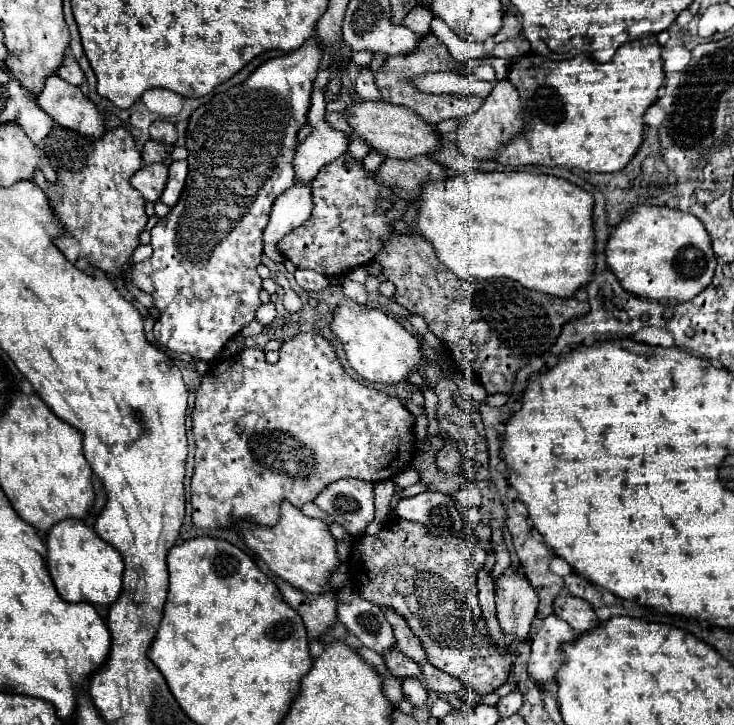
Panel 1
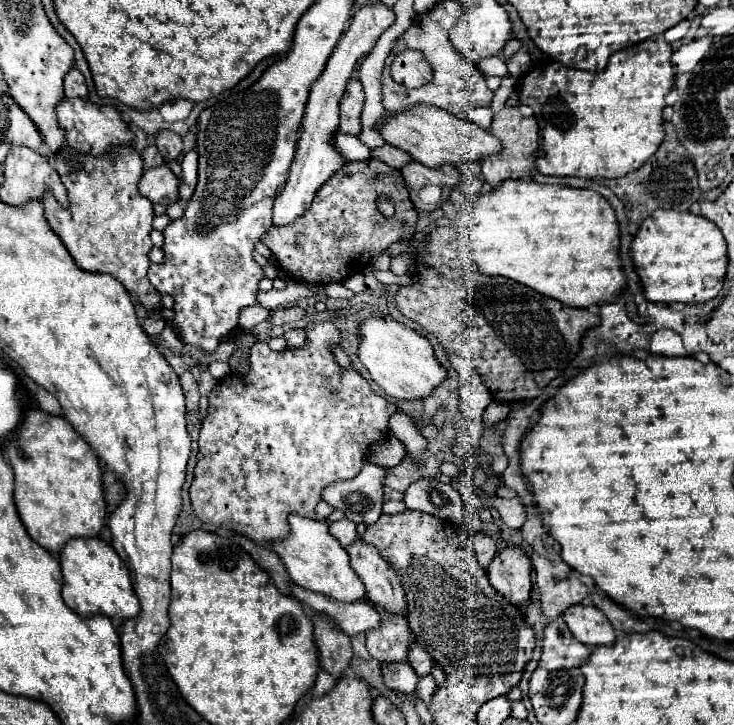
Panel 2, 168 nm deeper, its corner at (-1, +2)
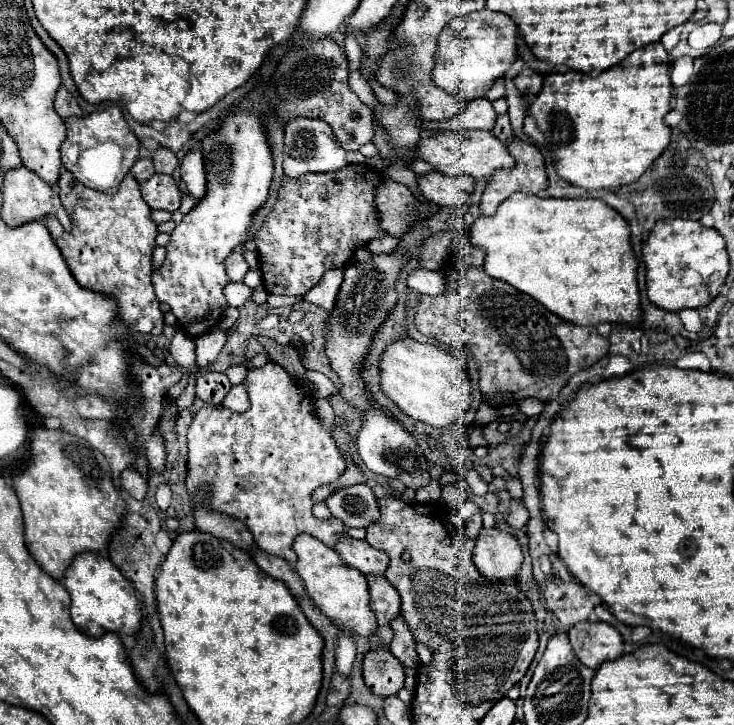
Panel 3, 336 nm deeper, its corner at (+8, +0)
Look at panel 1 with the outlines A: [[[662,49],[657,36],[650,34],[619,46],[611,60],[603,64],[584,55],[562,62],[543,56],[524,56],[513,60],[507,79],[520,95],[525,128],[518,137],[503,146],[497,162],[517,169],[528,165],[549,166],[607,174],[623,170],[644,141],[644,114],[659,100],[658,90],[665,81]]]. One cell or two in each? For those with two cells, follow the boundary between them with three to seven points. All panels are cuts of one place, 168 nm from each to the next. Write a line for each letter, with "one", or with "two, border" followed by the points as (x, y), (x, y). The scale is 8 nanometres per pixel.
A: one

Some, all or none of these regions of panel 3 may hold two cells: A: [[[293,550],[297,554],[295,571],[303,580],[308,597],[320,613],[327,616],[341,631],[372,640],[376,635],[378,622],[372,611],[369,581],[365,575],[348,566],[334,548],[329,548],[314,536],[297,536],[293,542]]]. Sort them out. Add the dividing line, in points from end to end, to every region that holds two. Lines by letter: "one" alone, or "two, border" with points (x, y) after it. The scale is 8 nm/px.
A: one

